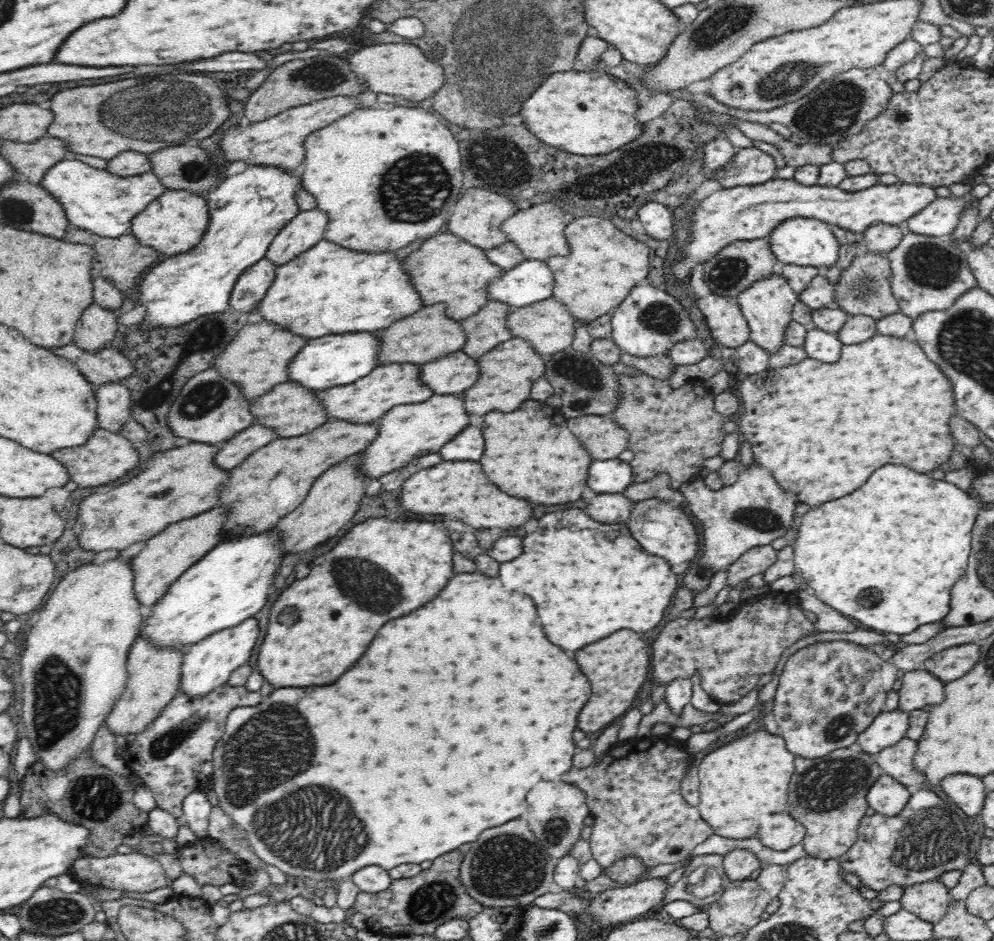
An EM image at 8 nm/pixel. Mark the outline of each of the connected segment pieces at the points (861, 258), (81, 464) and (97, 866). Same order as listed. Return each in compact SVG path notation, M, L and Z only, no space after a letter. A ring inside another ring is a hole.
M865 252L864 254L858 254L853 263L841 274L839 285L834 284L836 295L850 291L854 296L858 296L858 298L864 300L866 310L852 310L852 312L847 312L849 316L864 314L879 320L885 316L899 312L899 306L894 299L893 293L891 289L887 288L890 278L892 278L892 269L890 269L890 263L885 253L867 255Z
M100 427L92 434L92 438L84 446L80 446L80 448L62 448L62 450L53 452L51 455L66 466L70 478L78 486L82 486L82 488L102 486L102 484L108 484L108 482L114 482L120 478L124 478L140 462L136 445L131 440L128 440L128 438L120 433L112 433Z
M138 852L117 853L105 858L86 855L75 862L72 871L69 873L73 874L73 878L80 884L86 881L94 886L118 888L118 890L128 892L152 892L152 890L166 887L169 879L166 875L166 870L156 858Z

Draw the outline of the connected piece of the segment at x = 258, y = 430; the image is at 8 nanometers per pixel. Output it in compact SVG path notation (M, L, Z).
M254 424L227 440L224 448L218 451L214 462L226 471L241 465L253 452L265 447L280 435L265 424Z

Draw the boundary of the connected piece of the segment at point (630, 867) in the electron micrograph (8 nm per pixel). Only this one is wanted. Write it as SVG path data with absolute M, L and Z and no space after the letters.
M628 854L620 860L616 860L614 864L610 864L608 868L604 868L603 874L610 878L615 886L627 887L644 879L651 879L646 877L647 872L654 866L647 866L643 860L635 854Z

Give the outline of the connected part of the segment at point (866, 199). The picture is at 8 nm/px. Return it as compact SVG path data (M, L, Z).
M774 179L768 180L765 184L758 184L754 187L736 186L734 188L726 188L708 196L702 200L691 217L690 231L692 237L690 243L683 248L682 258L678 262L674 262L670 266L672 276L676 278L684 278L688 276L688 272L702 260L710 260L722 248L728 246L737 240L754 240L760 238L768 238L774 232L776 226L794 220L794 218L814 219L829 225L842 228L848 232L863 235L870 226L876 224L888 224L890 226L899 226L903 222L907 222L918 212L924 210L926 206L934 203L937 200L936 192L928 186L919 186L918 184L903 183L898 186L884 186L878 184L874 188L868 188L860 192L846 192L837 187L818 186L803 186L796 180Z

